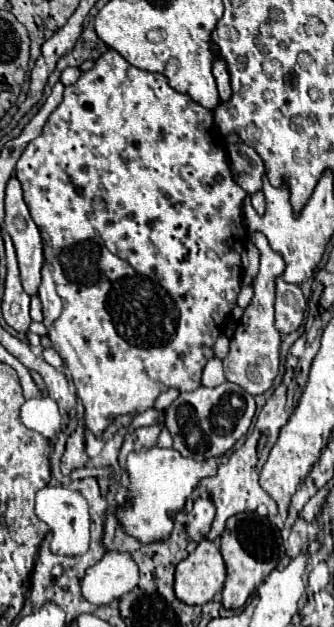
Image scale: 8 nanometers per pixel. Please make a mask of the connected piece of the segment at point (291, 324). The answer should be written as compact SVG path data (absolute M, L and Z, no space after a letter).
M276 279L274 309L276 309L276 327L282 335L294 333L303 324L307 308L307 299L302 295L298 285L290 285Z

